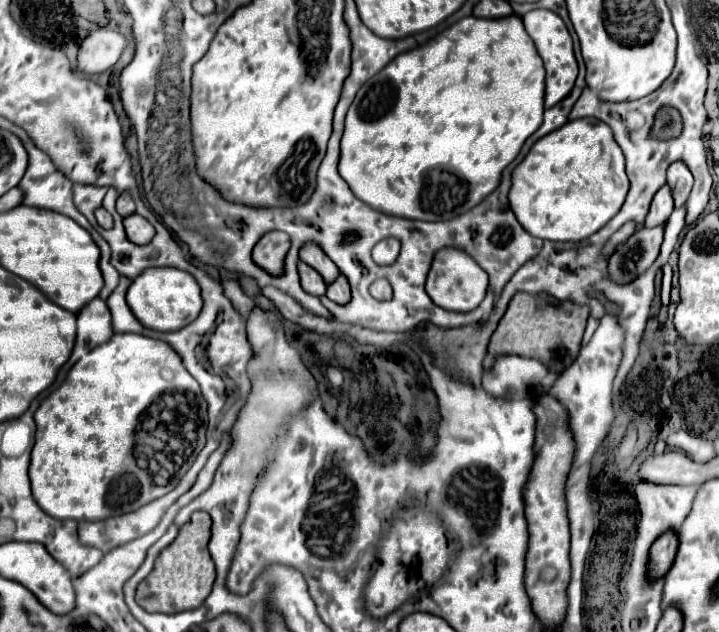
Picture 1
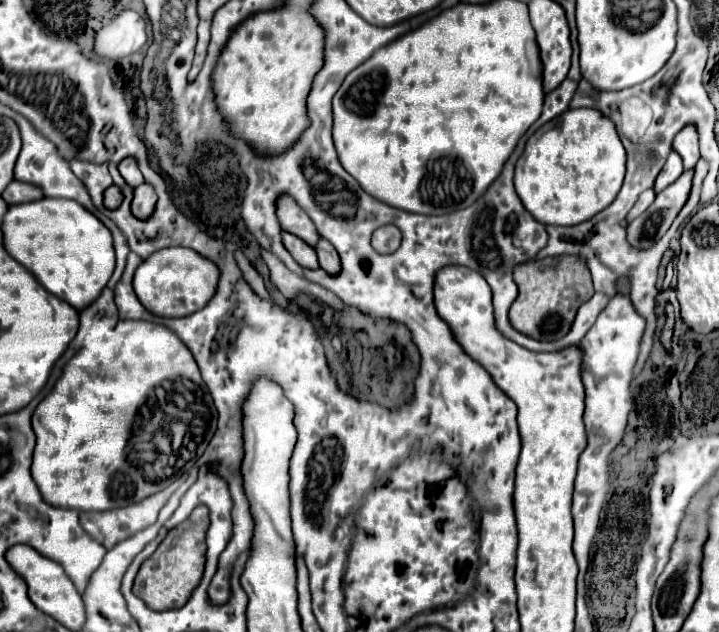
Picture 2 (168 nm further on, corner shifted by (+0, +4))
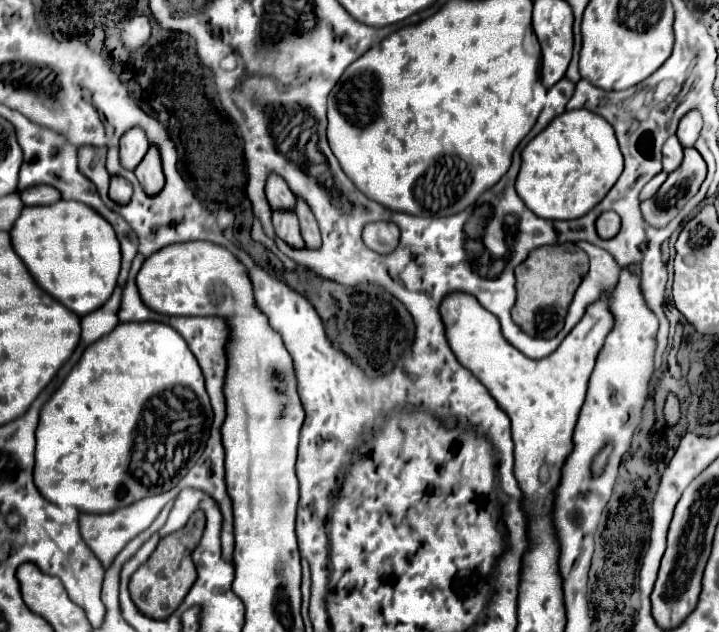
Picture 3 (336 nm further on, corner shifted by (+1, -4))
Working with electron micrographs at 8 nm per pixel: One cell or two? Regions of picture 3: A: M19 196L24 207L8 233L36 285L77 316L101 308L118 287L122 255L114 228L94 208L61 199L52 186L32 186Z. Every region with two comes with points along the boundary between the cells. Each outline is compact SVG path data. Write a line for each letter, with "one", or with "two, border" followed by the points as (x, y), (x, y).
A: two, border (60, 199), (52, 203), (27, 205), (24, 207)

